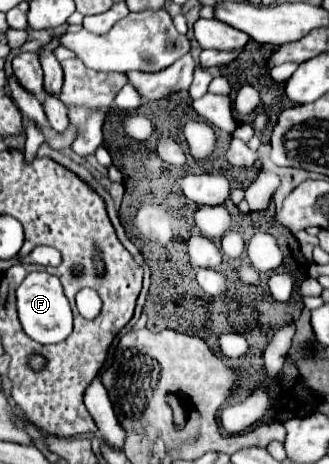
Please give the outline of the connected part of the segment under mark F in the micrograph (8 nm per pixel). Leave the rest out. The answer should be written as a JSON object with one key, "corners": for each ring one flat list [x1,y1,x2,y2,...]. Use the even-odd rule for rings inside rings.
{"corners":[[35,271,25,277,17,289,17,311,25,333,39,343,63,341,73,329,73,313,59,279,47,271]]}

